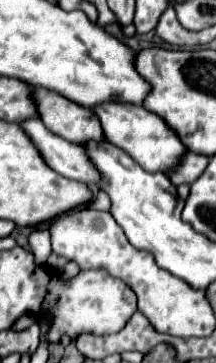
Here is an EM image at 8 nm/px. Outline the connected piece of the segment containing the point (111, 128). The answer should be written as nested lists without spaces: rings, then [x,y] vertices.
[[[111,101],[111,103],[103,103],[95,107],[93,111],[101,119],[105,139],[117,145],[119,149],[125,149],[143,169],[169,173],[169,169],[177,165],[177,157],[181,157],[181,153],[187,153],[177,133],[173,133],[173,129],[169,129],[169,125],[161,121],[161,117],[157,117],[155,113],[149,113],[141,105],[127,105],[127,103]]]

